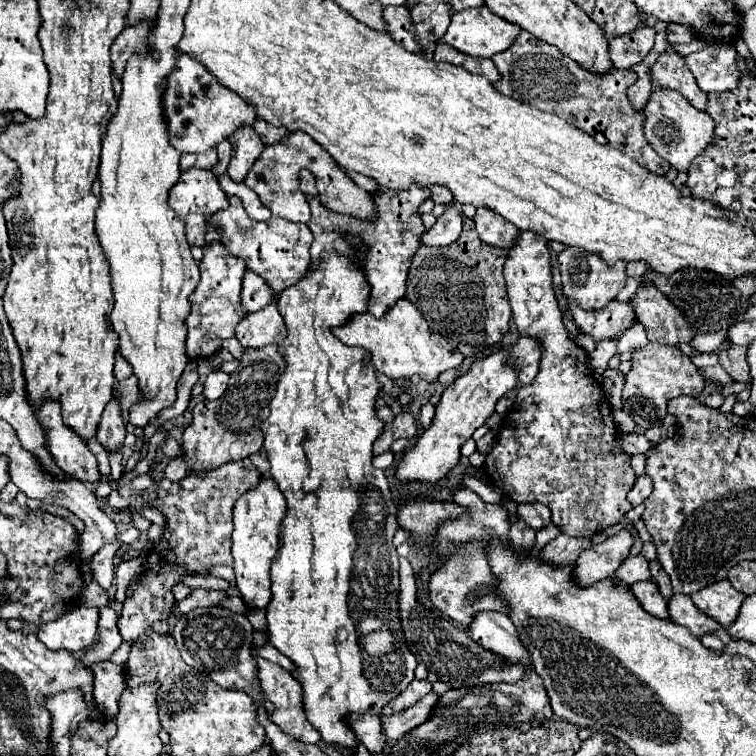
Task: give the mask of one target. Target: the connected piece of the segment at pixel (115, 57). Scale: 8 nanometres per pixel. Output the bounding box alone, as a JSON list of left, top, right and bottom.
[111,22,149,80]

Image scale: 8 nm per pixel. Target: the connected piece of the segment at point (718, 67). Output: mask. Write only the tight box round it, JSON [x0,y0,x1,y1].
[685,46,741,92]

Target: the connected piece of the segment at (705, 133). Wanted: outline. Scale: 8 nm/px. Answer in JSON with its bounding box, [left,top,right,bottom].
[645,90,715,172]

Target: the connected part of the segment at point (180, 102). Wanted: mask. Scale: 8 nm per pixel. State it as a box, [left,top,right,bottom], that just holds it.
[163,54,255,154]

